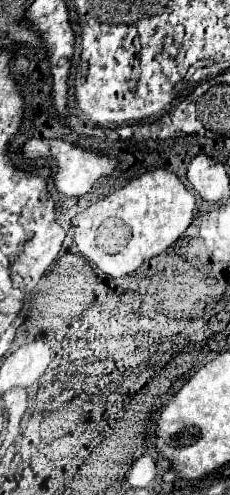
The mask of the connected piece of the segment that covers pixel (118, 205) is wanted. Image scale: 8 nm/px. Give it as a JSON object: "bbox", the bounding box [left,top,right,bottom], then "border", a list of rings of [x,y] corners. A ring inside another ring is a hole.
{"bbox":[72,169,194,277],"border":[[[156,169],[132,179],[126,187],[78,213],[72,219],[74,241],[76,247],[80,247],[78,251],[84,251],[80,255],[86,255],[104,273],[112,277],[124,277],[134,273],[144,261],[166,251],[188,229],[192,223],[192,213],[194,195],[174,173]],[[100,249],[104,251],[100,253]]]}

